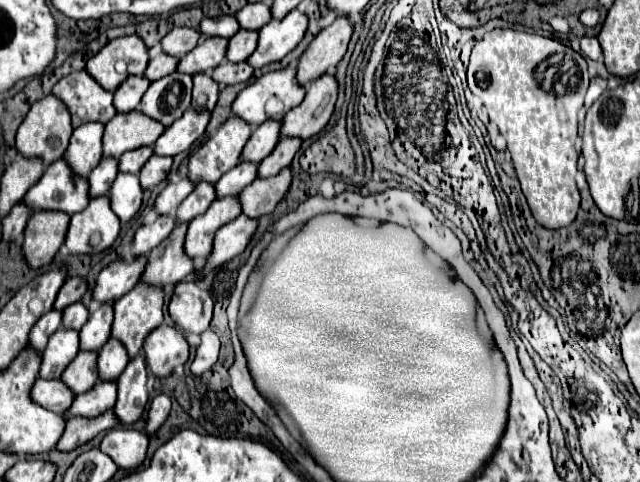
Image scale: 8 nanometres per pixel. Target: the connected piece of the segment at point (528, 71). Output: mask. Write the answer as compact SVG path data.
M493 29L485 33L481 41L475 43L469 69L467 69L467 81L475 95L479 95L489 111L489 119L493 119L501 131L501 135L507 139L507 149L511 151L513 165L523 189L523 195L527 199L527 205L539 225L545 229L561 229L567 227L577 211L579 211L579 191L575 185L575 173L577 173L577 151L575 151L575 139L577 139L577 111L583 107L583 97L587 91L585 83L579 83L579 91L573 91L571 95L547 95L535 79L535 67L547 59L547 55L555 55L555 51L565 51L567 47L551 37L543 37L537 33L525 33L525 31L513 31L513 29Z

